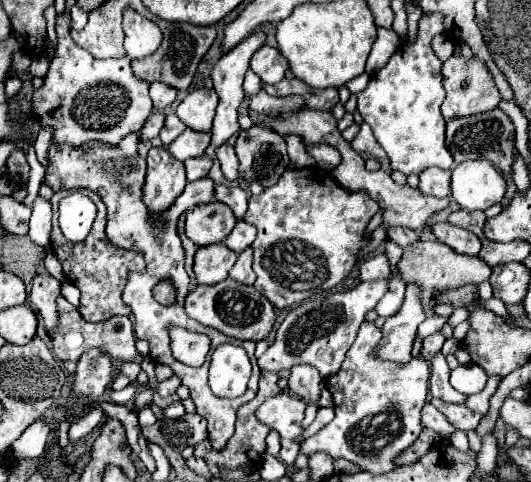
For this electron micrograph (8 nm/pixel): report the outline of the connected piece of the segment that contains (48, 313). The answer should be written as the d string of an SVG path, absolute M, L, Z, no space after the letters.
M42 274L34 278L30 300L38 308L48 334L52 334L54 328L58 326L58 306L56 306L58 296L60 296L60 282L56 278Z

